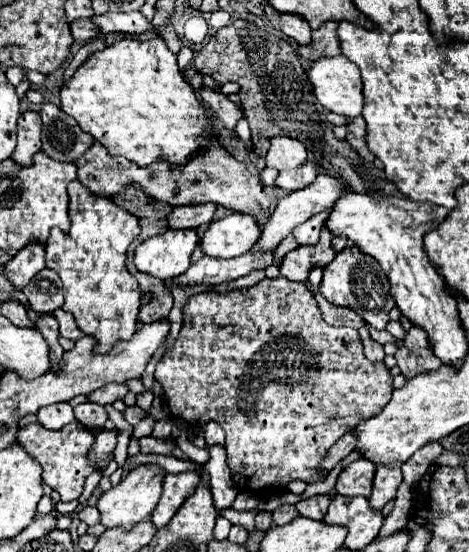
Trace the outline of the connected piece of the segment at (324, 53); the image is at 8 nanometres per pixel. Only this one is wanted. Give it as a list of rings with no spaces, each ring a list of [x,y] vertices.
[[[327,21],[319,29],[313,31],[313,43],[307,47],[299,47],[299,53],[311,61],[319,57],[333,57],[341,55],[339,39],[337,39],[337,23]]]

